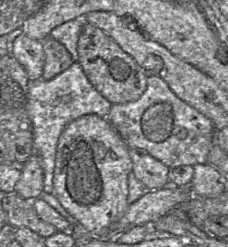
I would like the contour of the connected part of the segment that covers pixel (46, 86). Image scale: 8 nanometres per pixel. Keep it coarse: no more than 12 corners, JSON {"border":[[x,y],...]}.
{"border":[[78,62],[28,81],[26,110],[43,193],[53,192],[57,142],[83,115],[112,104]]}

